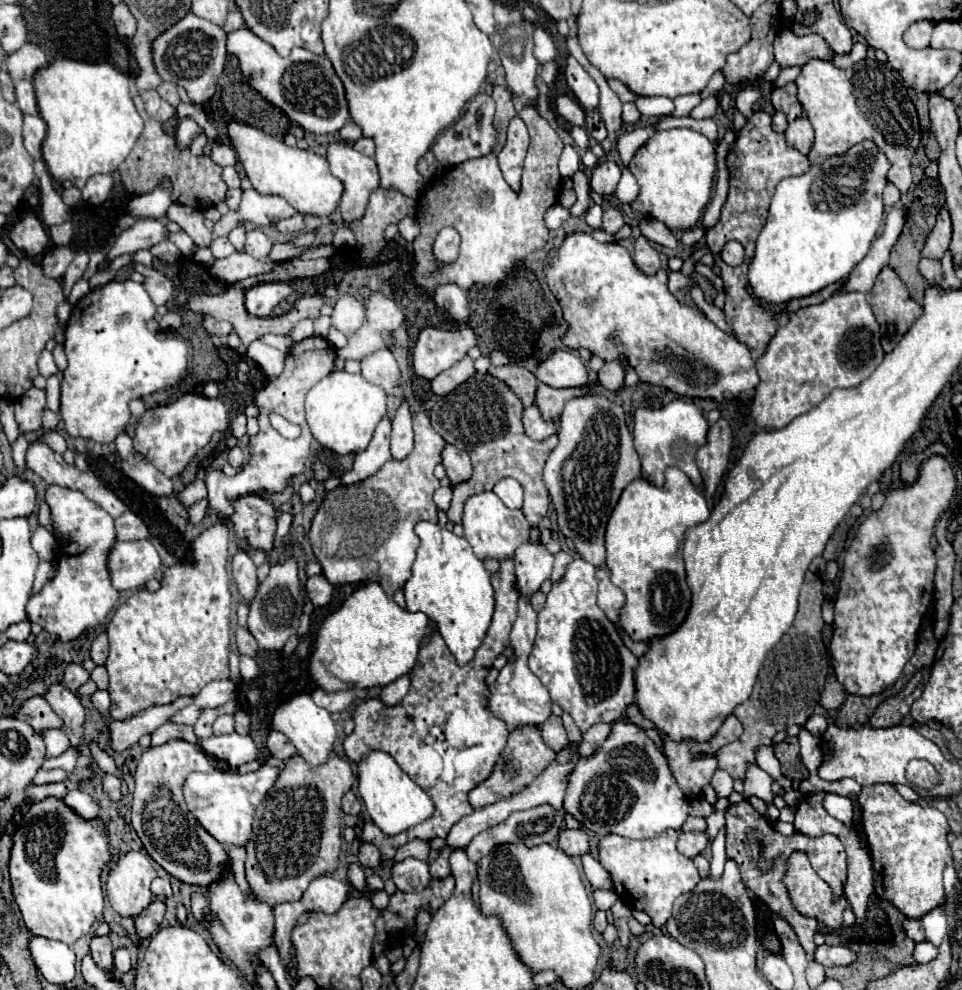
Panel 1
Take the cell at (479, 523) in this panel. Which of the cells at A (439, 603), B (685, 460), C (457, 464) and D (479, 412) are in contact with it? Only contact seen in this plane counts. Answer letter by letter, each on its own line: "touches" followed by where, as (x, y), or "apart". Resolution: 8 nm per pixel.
A: touches (472, 549)
B: apart
C: apart
D: touches (470, 497)

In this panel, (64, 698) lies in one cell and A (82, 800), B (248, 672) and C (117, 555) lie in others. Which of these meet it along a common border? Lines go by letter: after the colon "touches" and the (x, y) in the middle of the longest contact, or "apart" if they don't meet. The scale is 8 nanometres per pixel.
A: apart
B: apart
C: apart

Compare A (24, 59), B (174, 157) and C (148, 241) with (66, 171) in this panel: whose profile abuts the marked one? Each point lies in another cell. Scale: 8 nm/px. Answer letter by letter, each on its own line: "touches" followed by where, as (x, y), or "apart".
A: touches (40, 69)
B: touches (139, 134)
C: apart

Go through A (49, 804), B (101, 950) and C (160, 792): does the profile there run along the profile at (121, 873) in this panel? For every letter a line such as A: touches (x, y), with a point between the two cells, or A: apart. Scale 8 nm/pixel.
A: touches (105, 898)
B: apart
C: touches (148, 855)

